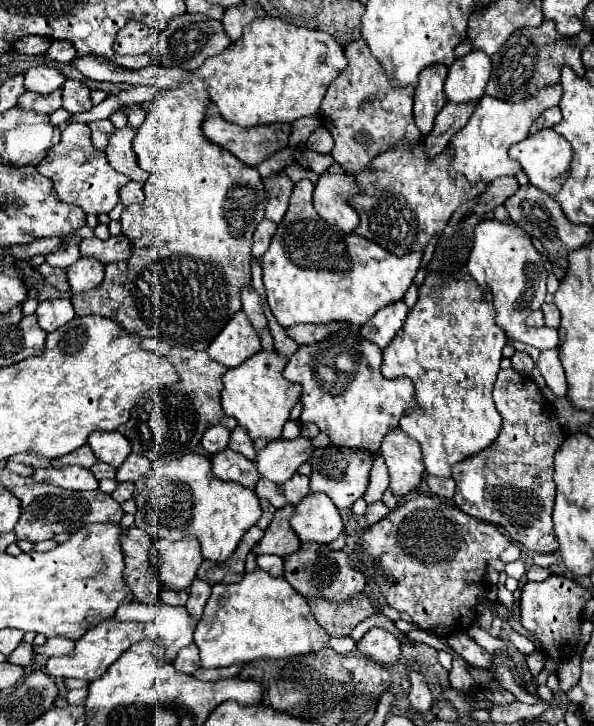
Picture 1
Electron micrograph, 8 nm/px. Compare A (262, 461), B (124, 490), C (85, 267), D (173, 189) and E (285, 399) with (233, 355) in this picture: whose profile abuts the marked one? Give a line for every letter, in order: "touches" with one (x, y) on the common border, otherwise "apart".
A: apart
B: apart
C: apart
D: touches (223, 328)
E: touches (246, 359)

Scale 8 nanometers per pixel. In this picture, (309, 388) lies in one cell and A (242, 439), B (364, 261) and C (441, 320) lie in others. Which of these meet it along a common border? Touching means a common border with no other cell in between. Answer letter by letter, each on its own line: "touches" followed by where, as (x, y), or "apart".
A: apart
B: touches (352, 323)
C: touches (398, 377)

